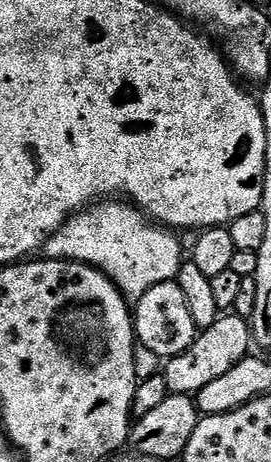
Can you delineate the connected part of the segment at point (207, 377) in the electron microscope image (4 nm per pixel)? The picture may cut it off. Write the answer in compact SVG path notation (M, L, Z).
M222 315L212 327L201 330L195 337L188 351L180 351L180 355L165 358L166 370L161 370L160 376L168 383L170 394L197 395L208 387L208 383L220 379L220 375L232 371L236 363L240 363L252 353L252 325L249 320L235 315Z

